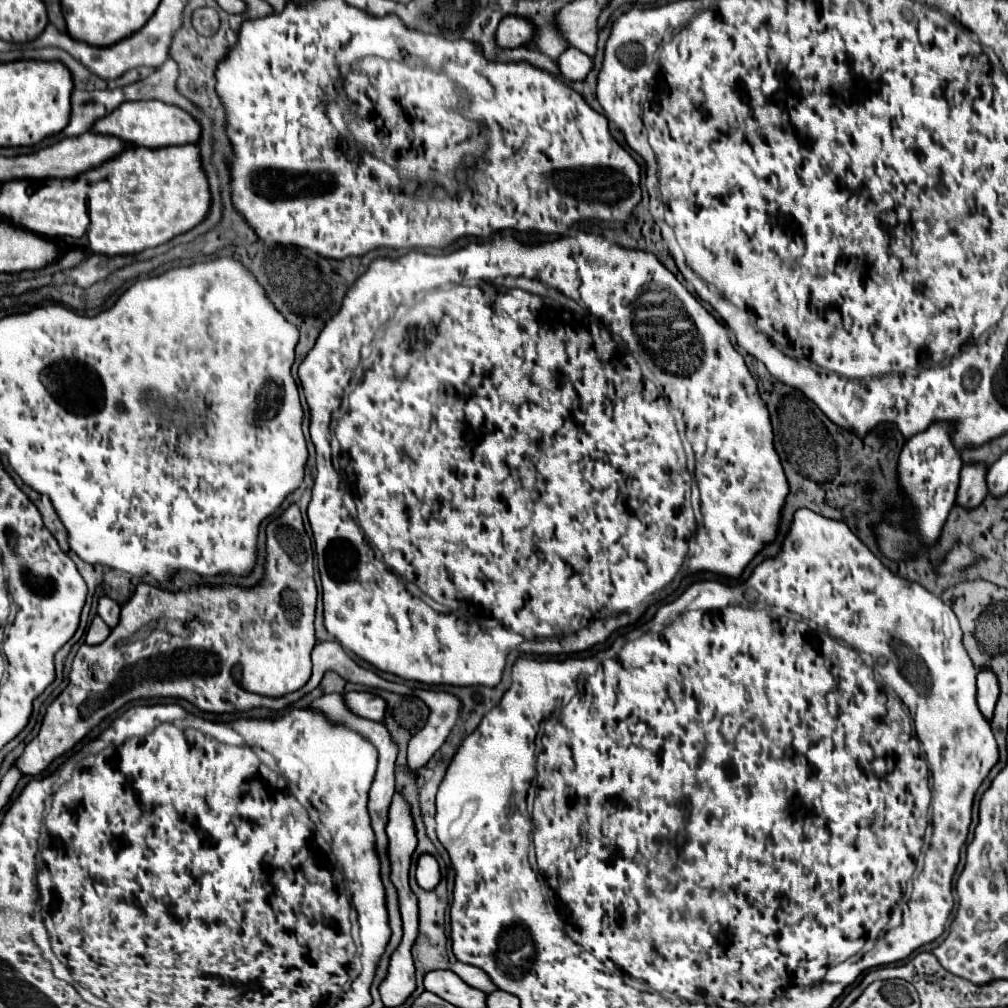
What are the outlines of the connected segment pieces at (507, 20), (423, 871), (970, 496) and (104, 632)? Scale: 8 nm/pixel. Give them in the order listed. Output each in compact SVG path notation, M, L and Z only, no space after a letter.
M505 16L497 30L497 44L503 48L517 48L531 44L531 36L535 36L531 20L523 20L519 16Z
M423 854L417 862L417 884L425 890L433 890L441 880L441 870L431 854Z
M965 464L961 470L961 484L957 492L957 504L975 508L983 502L987 492L987 468L983 464Z
M95 616L93 622L91 622L91 626L89 626L89 630L87 630L87 638L85 638L85 642L91 644L91 646L101 644L103 640L107 640L109 632L111 632L109 626L107 626L99 616Z

